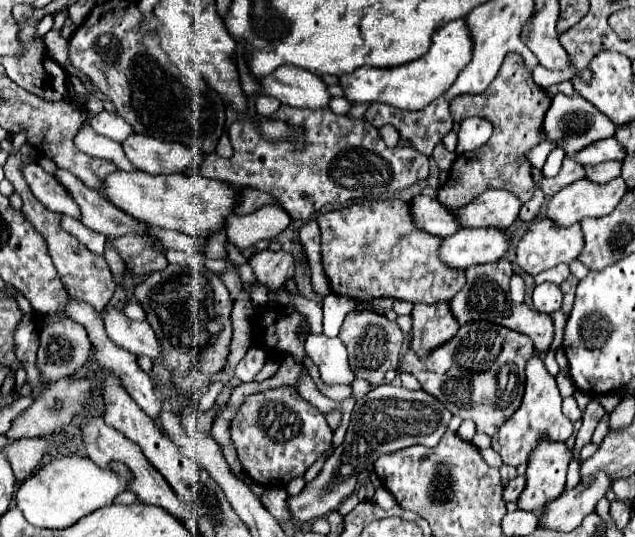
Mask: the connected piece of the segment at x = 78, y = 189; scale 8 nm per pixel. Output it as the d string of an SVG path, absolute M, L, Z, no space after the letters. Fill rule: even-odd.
M65 169L57 171L57 181L73 195L81 207L81 223L93 231L99 231L107 237L119 237L127 233L147 233L145 225L125 215L113 203L109 203L99 191L85 187L75 175Z

